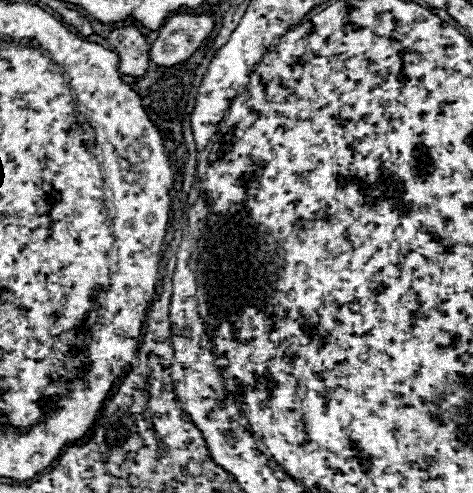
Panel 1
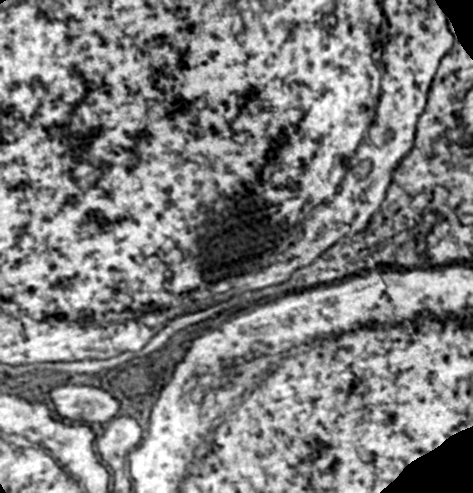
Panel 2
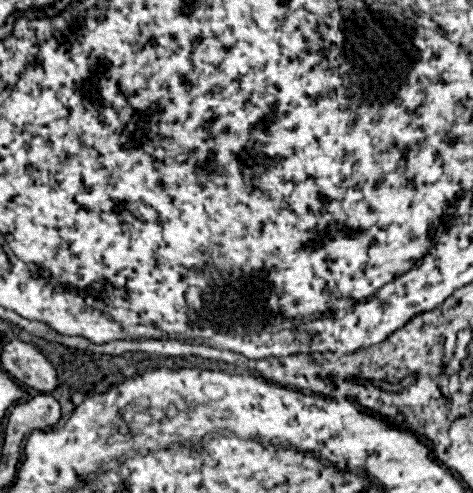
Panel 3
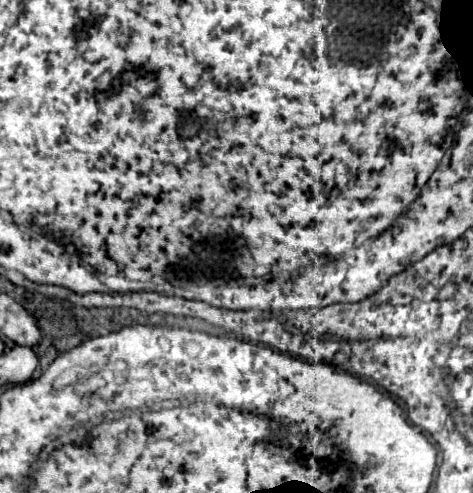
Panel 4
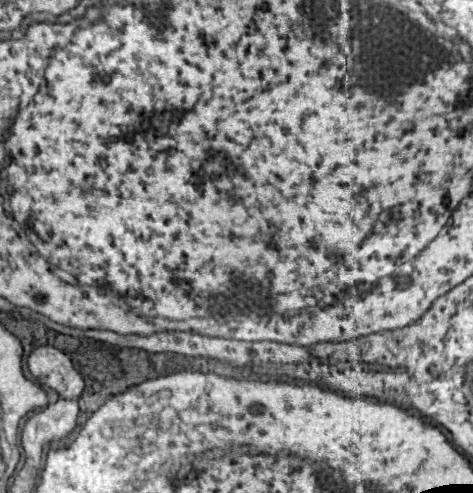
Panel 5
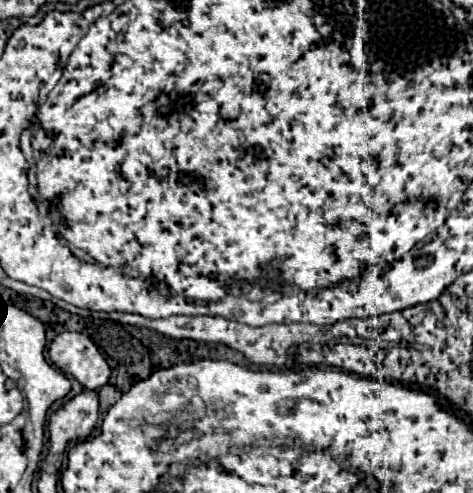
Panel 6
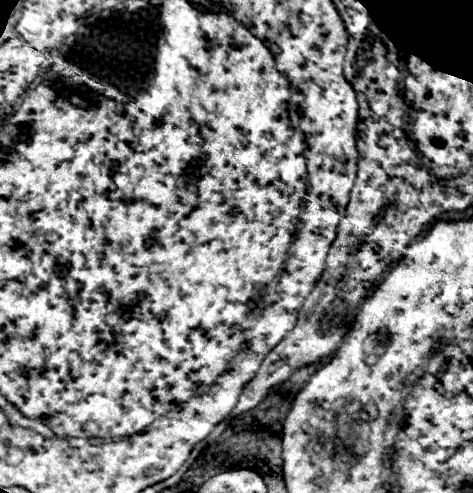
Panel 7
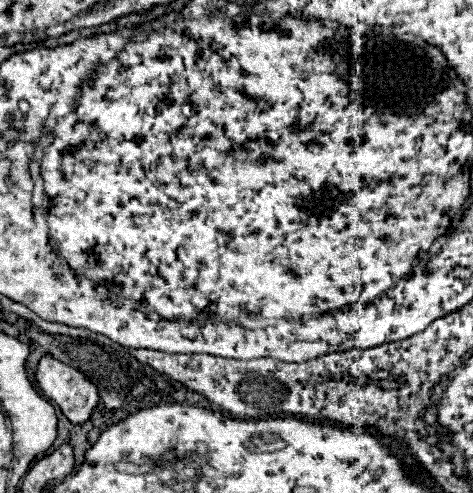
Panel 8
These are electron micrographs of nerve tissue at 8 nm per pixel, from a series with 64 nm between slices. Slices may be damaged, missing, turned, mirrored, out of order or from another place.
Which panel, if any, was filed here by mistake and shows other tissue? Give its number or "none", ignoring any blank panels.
none

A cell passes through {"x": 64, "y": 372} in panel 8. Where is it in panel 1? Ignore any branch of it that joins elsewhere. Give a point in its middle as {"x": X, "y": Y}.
{"x": 178, "y": 39}

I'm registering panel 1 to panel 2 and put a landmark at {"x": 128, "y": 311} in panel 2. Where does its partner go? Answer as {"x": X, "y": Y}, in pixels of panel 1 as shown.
{"x": 230, "y": 130}

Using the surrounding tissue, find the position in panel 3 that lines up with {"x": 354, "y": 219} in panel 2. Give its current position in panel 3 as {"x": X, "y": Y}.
{"x": 348, "y": 343}

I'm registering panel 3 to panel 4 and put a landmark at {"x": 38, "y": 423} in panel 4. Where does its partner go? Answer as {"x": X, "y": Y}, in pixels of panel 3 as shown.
{"x": 66, "y": 473}

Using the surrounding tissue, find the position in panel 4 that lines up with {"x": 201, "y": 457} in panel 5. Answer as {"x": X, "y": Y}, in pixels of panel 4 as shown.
{"x": 155, "y": 418}

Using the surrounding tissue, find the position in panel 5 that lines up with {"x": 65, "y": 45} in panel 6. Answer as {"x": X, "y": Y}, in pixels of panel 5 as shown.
{"x": 48, "y": 61}

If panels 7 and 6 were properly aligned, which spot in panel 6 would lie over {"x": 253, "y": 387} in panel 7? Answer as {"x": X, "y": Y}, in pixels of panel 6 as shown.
{"x": 185, "y": 325}

